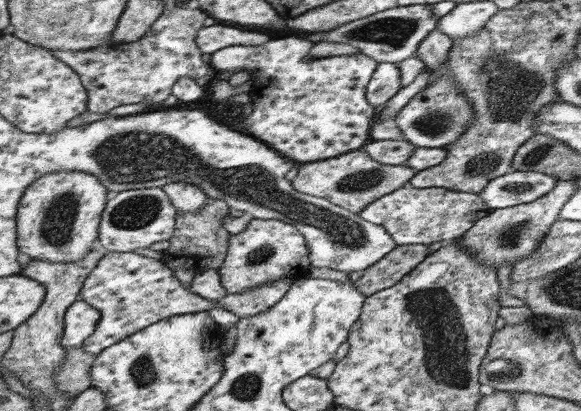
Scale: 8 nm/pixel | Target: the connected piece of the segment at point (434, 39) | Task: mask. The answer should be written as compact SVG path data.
M434 28L417 45L414 53L418 57L416 63L424 65L428 70L437 71L449 59L452 45L452 40L447 35Z

